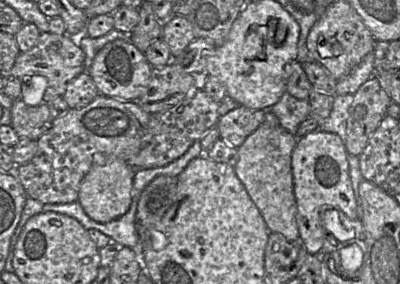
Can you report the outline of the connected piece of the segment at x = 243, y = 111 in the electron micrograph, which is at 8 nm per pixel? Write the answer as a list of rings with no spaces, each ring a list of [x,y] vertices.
[[[238,106],[220,117],[217,124],[220,138],[238,149],[246,138],[262,125],[265,114],[266,110],[253,110]]]

